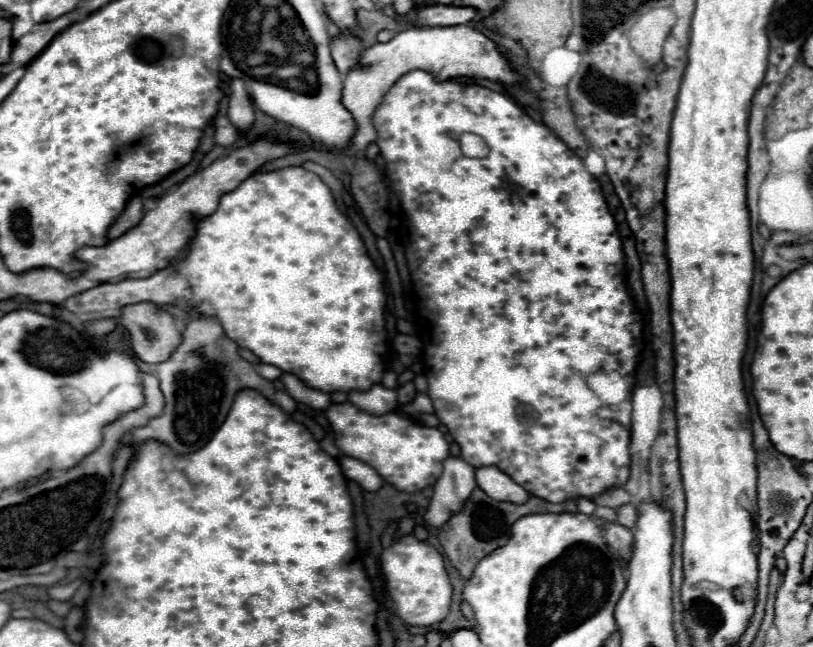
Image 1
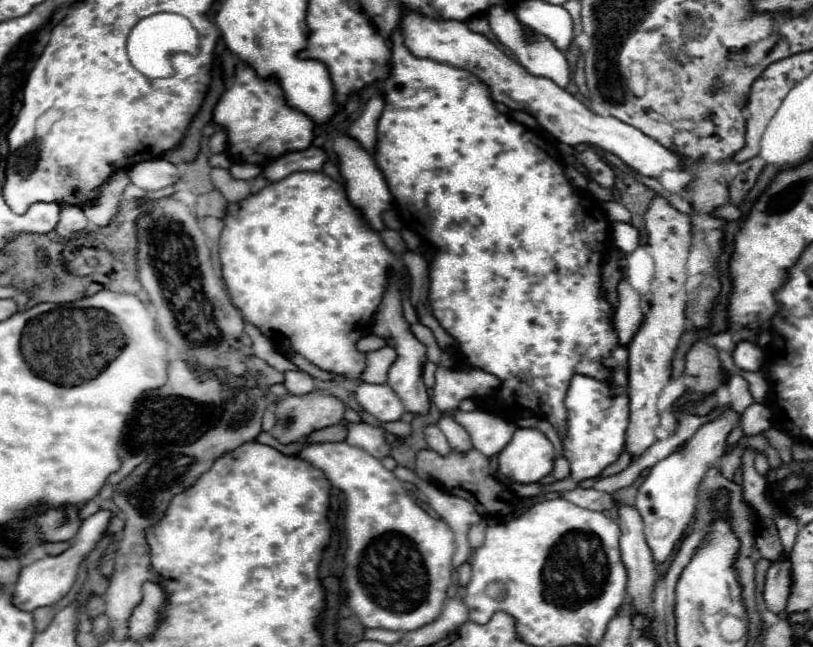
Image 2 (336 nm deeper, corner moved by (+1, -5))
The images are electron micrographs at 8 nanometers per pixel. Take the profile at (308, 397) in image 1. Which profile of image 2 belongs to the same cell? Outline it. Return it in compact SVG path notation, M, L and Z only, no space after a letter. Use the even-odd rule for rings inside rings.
M291 370L291 372L285 372L285 388L289 394L309 394L315 390L315 380L301 372L301 370Z

